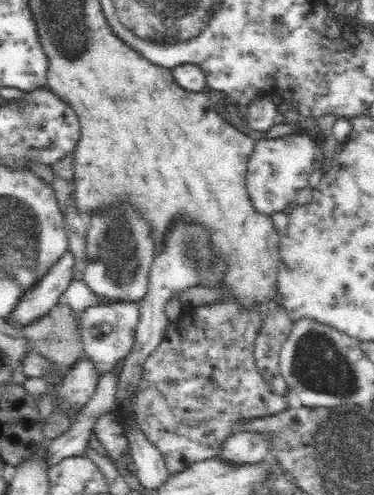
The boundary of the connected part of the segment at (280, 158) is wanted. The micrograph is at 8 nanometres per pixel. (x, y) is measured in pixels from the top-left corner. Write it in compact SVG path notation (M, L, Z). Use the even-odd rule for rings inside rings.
M306 135L256 140L245 177L253 210L269 217L272 213L282 212L295 200L297 192L309 185L309 176L316 169L321 170L325 161L320 142L315 143Z

